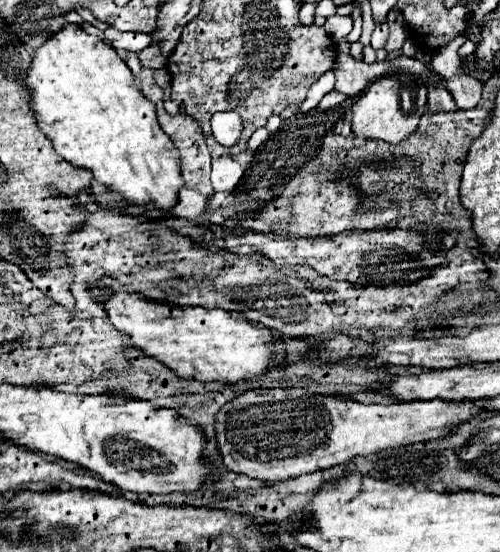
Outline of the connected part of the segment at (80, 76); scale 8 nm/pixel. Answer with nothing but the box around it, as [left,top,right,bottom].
[26,23,184,215]

